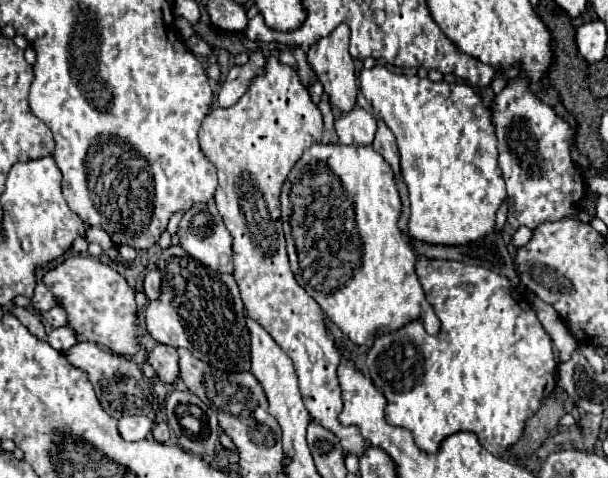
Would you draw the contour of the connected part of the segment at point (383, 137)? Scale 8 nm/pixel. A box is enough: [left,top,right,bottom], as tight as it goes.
[373,120,399,176]

